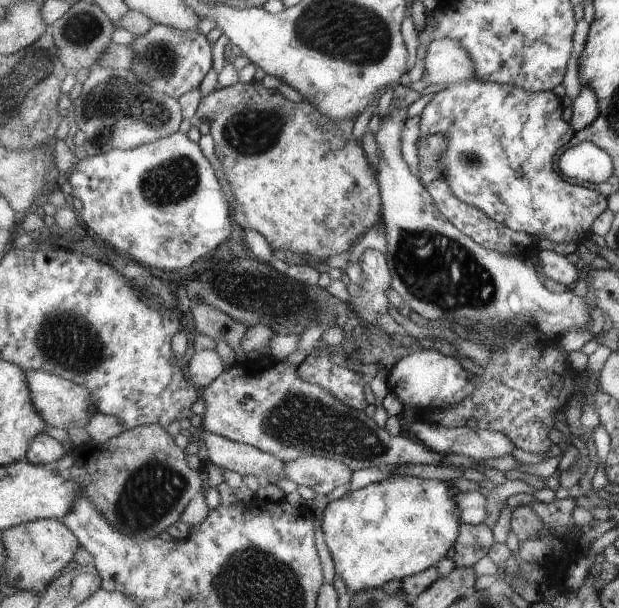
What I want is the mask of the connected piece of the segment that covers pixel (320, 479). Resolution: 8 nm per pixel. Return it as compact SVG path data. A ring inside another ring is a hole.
M305 456L284 463L285 478L311 488L321 497L327 497L333 489L350 483L353 477L352 469L345 463L322 456Z

